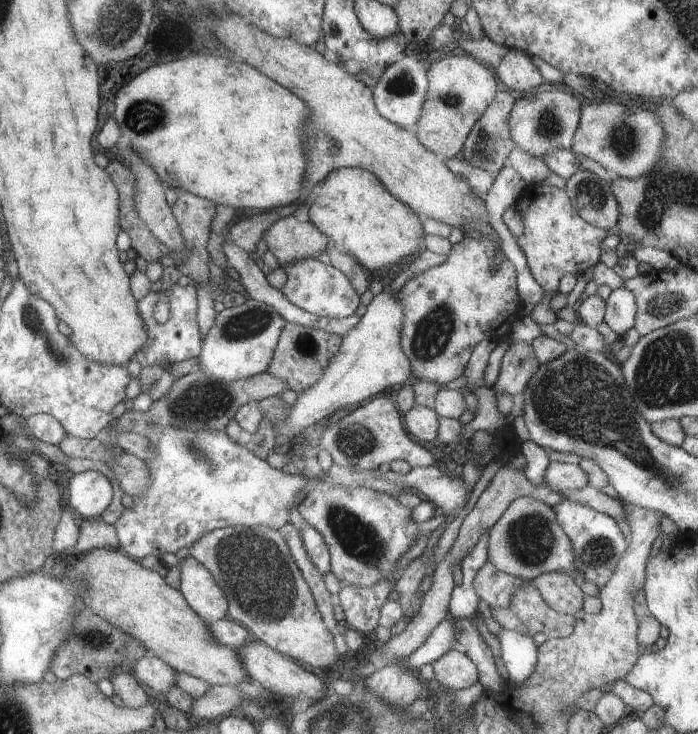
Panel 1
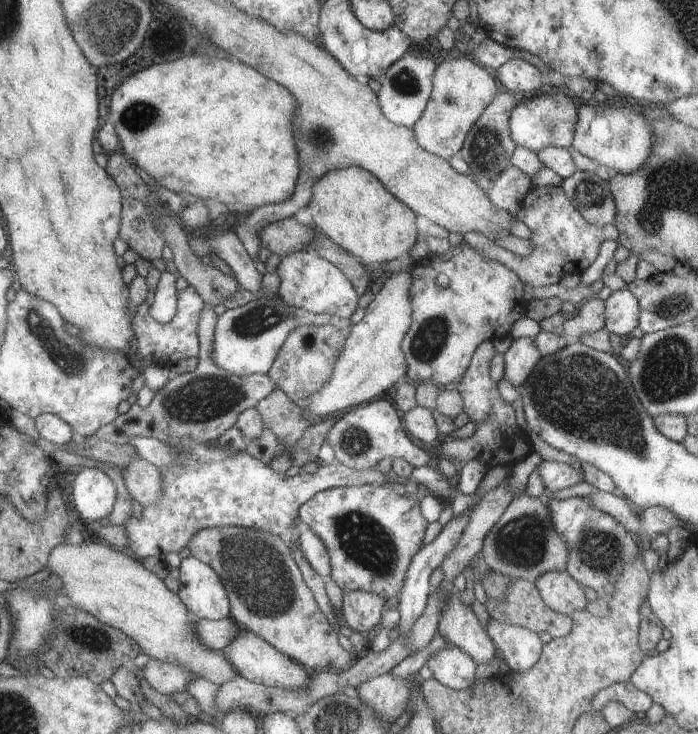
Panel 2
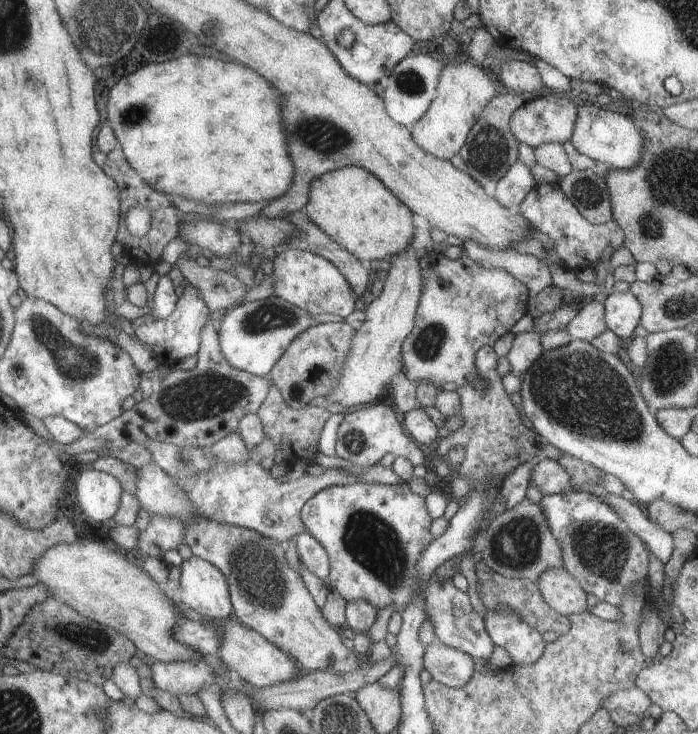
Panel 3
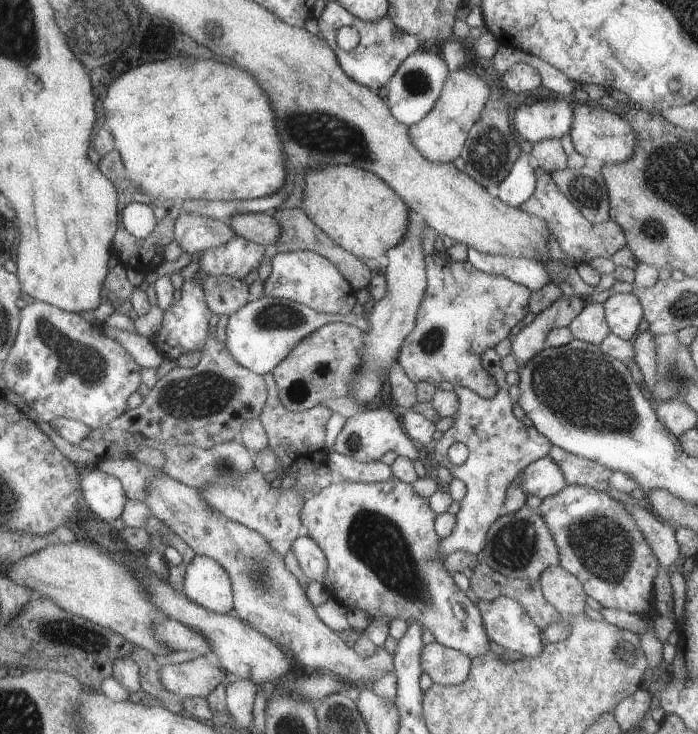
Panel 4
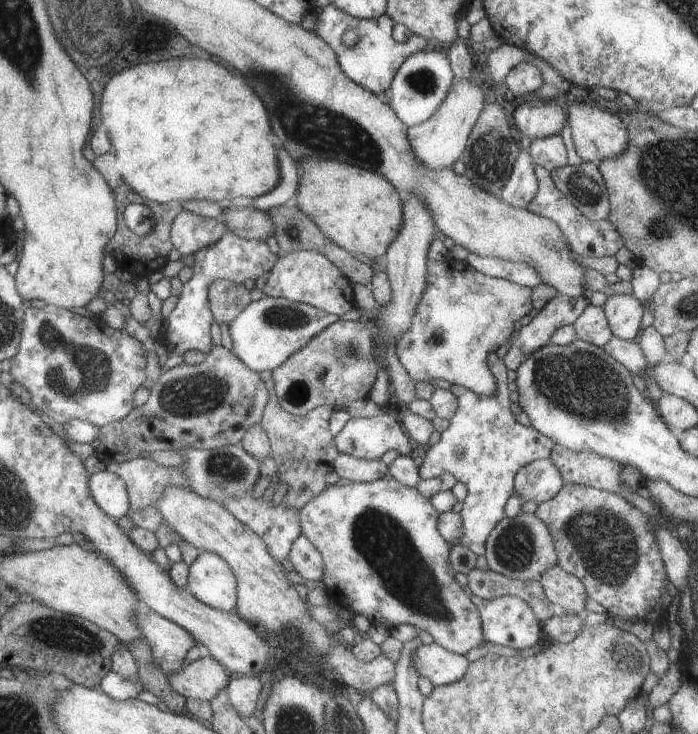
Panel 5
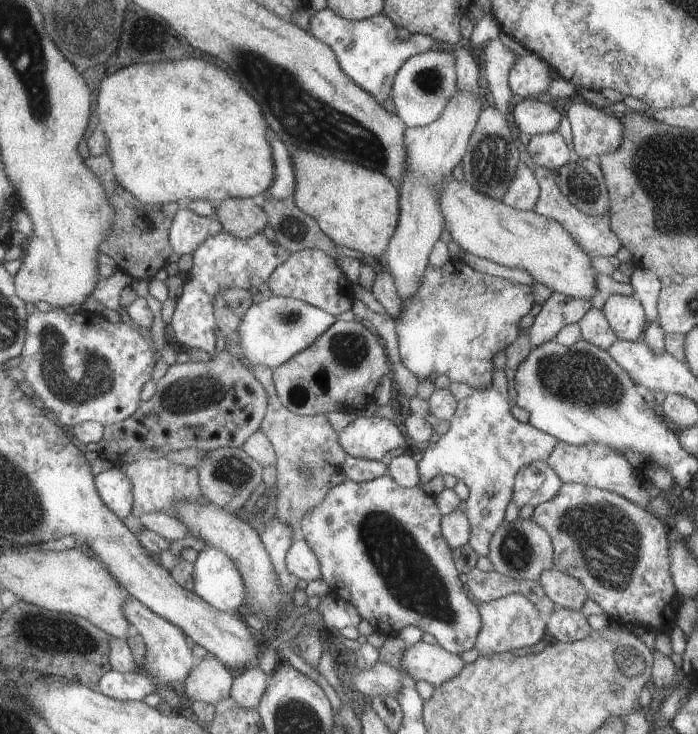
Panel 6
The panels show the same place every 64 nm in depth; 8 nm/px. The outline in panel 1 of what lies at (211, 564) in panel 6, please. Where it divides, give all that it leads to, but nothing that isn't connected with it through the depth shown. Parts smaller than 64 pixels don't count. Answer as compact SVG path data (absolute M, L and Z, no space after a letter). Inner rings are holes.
M189 556L181 560L179 572L181 584L177 590L183 594L185 602L197 616L201 616L207 624L219 622L229 616L229 600L219 588L211 570Z

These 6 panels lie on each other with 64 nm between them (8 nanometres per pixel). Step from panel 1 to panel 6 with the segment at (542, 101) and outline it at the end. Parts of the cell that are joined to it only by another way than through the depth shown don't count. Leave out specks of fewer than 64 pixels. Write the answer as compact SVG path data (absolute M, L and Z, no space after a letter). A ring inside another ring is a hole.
M521 100L519 104L511 106L509 116L519 130L519 134L525 134L529 138L557 132L563 112L553 102L539 102L539 100Z

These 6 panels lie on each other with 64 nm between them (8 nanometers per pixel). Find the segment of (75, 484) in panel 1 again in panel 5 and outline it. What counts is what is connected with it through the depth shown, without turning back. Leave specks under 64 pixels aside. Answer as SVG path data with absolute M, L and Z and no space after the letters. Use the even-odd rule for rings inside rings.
M95 472L91 474L91 482L87 482L87 486L91 488L91 498L95 500L95 504L99 504L99 510L109 516L111 520L119 520L123 516L127 516L129 506L129 492L127 492L127 484L123 484L123 480L111 472Z

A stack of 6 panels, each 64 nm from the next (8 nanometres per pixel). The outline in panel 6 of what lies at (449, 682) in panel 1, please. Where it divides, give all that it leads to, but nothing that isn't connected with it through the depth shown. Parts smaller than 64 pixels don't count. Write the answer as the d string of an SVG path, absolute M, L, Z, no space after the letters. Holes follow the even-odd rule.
M423 642L413 644L401 656L401 668L407 670L415 682L427 682L433 688L455 678L463 666L465 662L461 662L459 656Z

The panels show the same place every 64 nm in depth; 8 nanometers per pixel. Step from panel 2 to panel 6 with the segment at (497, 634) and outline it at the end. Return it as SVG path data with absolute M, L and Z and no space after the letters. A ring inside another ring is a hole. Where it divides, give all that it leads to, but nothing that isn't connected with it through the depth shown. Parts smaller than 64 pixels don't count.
M509 594L491 602L475 602L475 608L481 618L481 628L475 640L475 650L479 656L491 656L491 654L503 654L509 650L519 650L519 648L531 648L537 642L545 640L547 630L545 630L545 620L535 606L523 598L521 594Z

